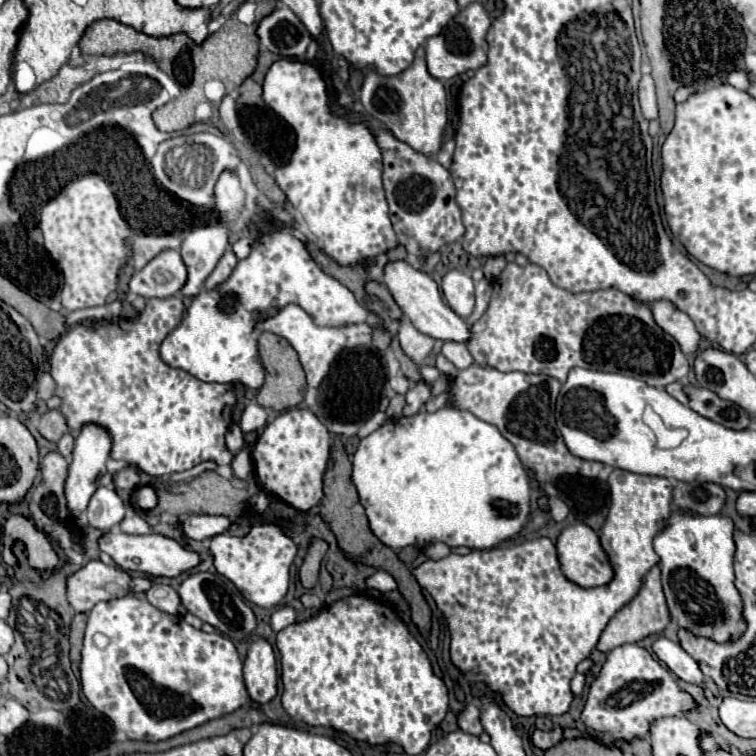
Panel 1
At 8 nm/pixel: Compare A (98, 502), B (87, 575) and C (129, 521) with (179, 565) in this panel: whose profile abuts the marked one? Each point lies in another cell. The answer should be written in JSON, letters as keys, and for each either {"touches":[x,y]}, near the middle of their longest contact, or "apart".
{"A":{"touches":[111,530]},"B":{"touches":[120,567]},"C":{"touches":[133,534]}}

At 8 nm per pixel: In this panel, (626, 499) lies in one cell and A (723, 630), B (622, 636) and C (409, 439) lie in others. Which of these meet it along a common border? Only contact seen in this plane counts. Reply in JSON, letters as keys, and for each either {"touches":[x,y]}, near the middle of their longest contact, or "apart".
{"A":{"touches":[656,535]},"B":{"touches":[624,604]},"C":{"touches":[490,548]}}

